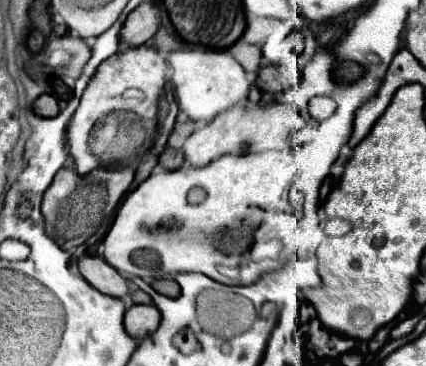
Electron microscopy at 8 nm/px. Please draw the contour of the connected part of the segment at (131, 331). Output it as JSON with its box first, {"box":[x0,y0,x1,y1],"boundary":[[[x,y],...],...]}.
{"box":[125,306,161,340],"boundary":[[[131,306],[125,312],[125,330],[129,336],[141,340],[155,332],[155,328],[161,324],[161,312],[155,306]]]}

